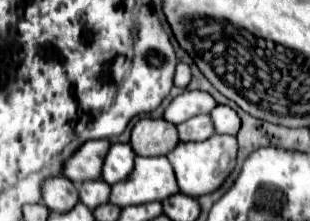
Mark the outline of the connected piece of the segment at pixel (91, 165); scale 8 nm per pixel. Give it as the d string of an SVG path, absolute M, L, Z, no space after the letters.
M87 140L63 162L63 176L69 178L73 184L101 178L101 166L107 148L109 140Z

